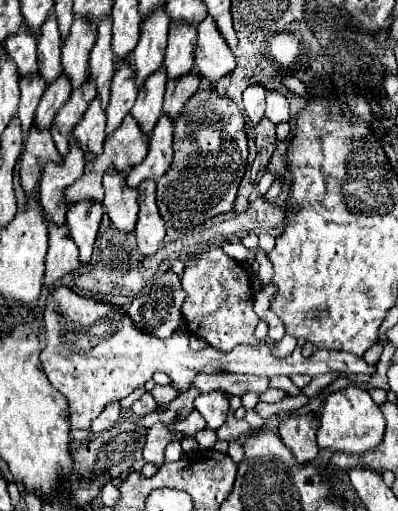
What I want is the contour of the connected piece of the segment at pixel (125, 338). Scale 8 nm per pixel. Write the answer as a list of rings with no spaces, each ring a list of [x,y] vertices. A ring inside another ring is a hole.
[[[60,285],[52,287],[44,305],[44,335],[46,347],[40,353],[42,369],[48,381],[68,399],[70,429],[90,429],[90,423],[104,411],[112,401],[128,397],[136,387],[142,387],[156,371],[164,371],[174,381],[178,391],[188,391],[192,375],[200,373],[248,373],[258,377],[274,375],[322,375],[328,371],[340,373],[368,373],[374,375],[376,367],[368,365],[364,357],[346,351],[316,349],[312,357],[304,357],[296,347],[286,359],[278,359],[270,353],[268,345],[238,345],[224,353],[214,347],[204,347],[202,351],[192,351],[184,333],[174,333],[172,337],[158,339],[152,337],[128,317],[122,307],[106,301],[96,301],[74,293],[72,289]]]

